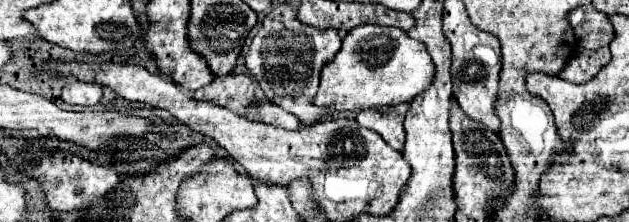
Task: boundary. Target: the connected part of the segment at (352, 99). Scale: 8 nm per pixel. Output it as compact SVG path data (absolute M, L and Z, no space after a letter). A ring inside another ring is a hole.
M359 25L343 39L339 53L321 69L315 105L331 111L361 111L413 101L433 79L433 63L421 41L407 37L397 27Z

